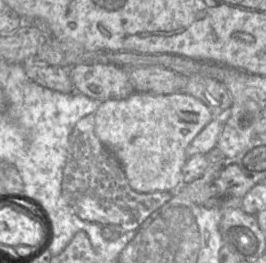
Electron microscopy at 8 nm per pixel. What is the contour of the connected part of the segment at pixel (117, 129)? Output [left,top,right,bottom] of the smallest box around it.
[94,92,213,193]

